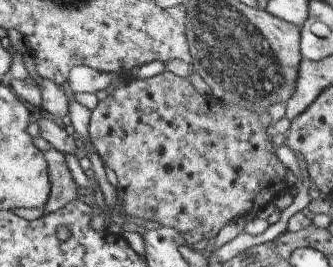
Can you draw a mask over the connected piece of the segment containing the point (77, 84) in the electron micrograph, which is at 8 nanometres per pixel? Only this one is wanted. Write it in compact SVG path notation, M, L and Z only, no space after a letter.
M77 65L70 70L68 76L69 86L73 93L95 93L99 90L105 90L112 87L115 78L124 78L125 80L133 79L131 72L129 73L102 73L98 70L89 68L85 65Z

